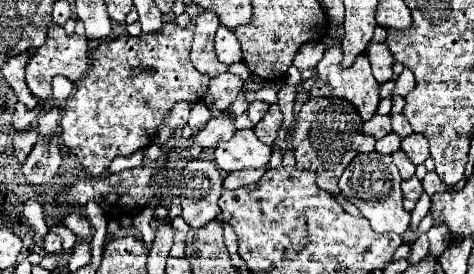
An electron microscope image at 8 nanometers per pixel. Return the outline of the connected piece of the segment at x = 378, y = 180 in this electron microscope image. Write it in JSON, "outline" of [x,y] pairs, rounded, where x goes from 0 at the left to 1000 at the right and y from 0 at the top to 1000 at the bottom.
{"outline":[[[787,551],[774,566],[753,566],[753,580],[736,595],[715,653],[715,690],[719,712],[741,734],[770,799],[778,799],[787,843],[850,858],[863,836],[863,777],[850,763],[846,661],[850,653],[825,588],[825,566]]]}

